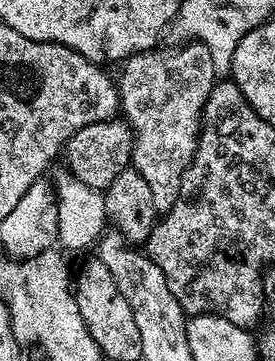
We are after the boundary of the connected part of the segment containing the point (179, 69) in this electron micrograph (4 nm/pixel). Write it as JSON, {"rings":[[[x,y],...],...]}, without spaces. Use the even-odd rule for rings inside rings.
{"rings":[[[189,40],[177,44],[174,50],[161,49],[125,59],[119,66],[121,79],[118,77],[115,85],[120,113],[133,127],[132,169],[147,180],[151,196],[155,196],[155,208],[164,212],[172,208],[181,194],[183,172],[197,151],[209,93],[219,75],[207,44]]]}

